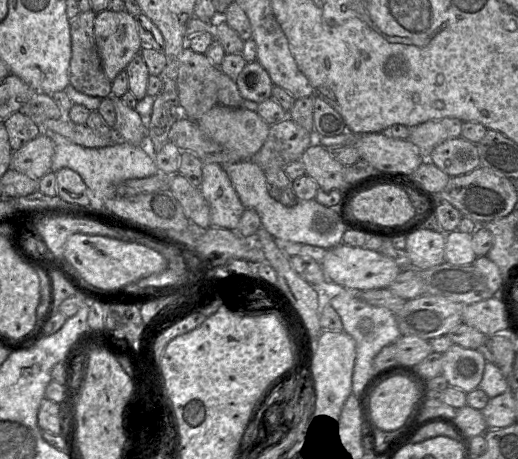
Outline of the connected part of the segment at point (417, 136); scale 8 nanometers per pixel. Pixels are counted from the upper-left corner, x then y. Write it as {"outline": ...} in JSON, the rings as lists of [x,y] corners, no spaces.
{"outline":[[[445,117],[432,119],[410,128],[409,140],[418,148],[425,159],[433,149],[447,139],[461,136],[463,121]]]}

